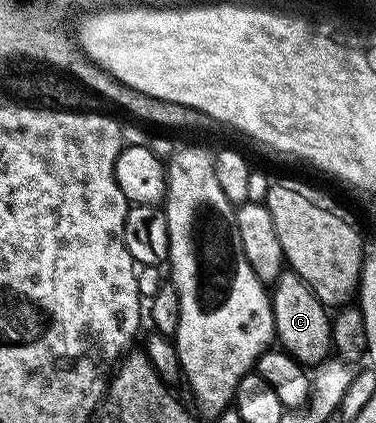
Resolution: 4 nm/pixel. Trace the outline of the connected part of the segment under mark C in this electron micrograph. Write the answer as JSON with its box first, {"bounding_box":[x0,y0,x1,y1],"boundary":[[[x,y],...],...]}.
{"bounding_box":[270,270,333,366],"boundary":[[[285,270],[274,281],[270,288],[270,299],[272,301],[272,313],[276,323],[275,339],[282,343],[283,351],[299,360],[305,366],[317,366],[328,359],[333,351],[332,345],[332,320],[329,309],[312,293],[310,286],[298,275],[297,272]]]}

